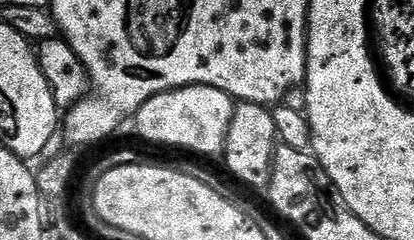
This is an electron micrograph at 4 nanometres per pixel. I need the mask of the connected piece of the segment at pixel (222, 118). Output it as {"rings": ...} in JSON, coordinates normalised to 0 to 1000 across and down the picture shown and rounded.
{"rings":[[[437,358],[430,375],[386,383],[367,400],[326,467],[319,521],[333,538],[333,558],[353,592],[374,592],[382,608],[423,608],[430,625],[461,625],[469,642],[534,646],[543,617],[546,571],[556,521],[563,517],[568,413],[539,383],[531,367],[510,358]]]}

